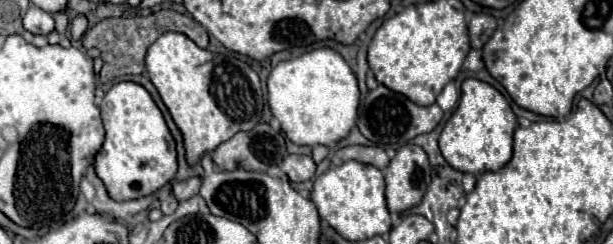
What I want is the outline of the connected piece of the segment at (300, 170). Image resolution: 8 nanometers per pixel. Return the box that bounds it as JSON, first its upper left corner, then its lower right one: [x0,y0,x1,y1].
[281,154,315,182]

